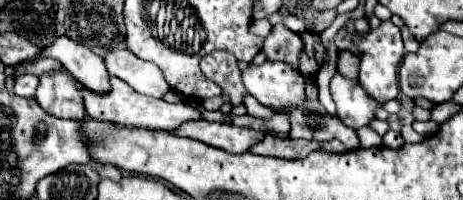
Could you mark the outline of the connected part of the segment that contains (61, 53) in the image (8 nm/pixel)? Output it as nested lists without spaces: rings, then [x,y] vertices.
[[[60,36],[52,46],[40,50],[32,60],[38,60],[40,56],[42,58],[54,58],[54,60],[62,62],[62,66],[84,88],[88,88],[96,94],[108,94],[110,74],[106,70],[104,60],[100,56],[96,56],[90,48],[86,48],[78,42],[72,42],[70,38]]]

